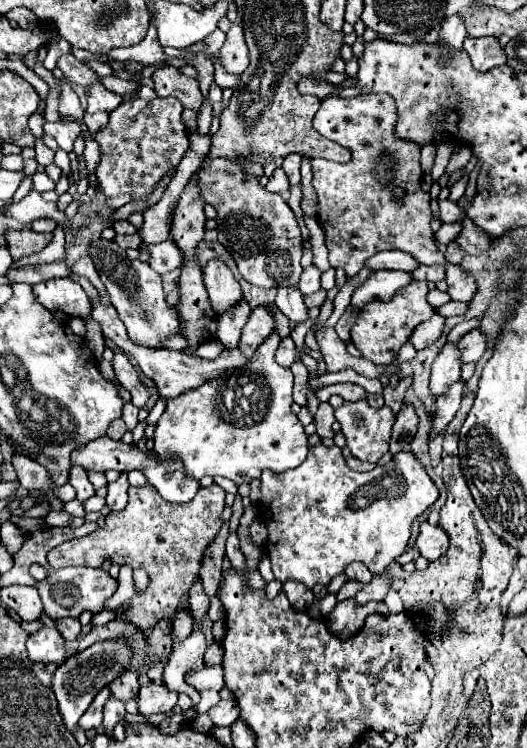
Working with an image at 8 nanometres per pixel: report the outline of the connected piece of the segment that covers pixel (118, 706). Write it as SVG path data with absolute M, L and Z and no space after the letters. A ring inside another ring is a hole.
M109 698L107 704L103 706L103 730L105 732L111 732L115 728L115 724L125 716L125 704L117 698Z

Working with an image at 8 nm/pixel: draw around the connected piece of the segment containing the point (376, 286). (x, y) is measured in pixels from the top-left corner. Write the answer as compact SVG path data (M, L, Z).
M377 270L371 272L369 278L353 292L351 304L355 308L363 308L367 302L371 300L389 300L393 298L393 294L409 284L413 278L409 272L397 272L397 270Z

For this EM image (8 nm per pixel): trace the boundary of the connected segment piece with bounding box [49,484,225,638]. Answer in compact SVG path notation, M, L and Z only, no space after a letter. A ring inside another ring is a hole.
M217 484L199 488L197 496L185 504L173 504L159 496L153 486L129 488L129 502L125 510L109 512L103 528L83 538L71 538L49 552L49 564L58 569L65 566L99 568L105 560L111 564L143 568L149 576L145 592L135 596L117 610L117 614L133 624L139 632L149 636L147 630L155 628L161 620L175 620L181 600L189 600L189 590L199 580L205 550L221 530L221 512L225 508L225 492Z

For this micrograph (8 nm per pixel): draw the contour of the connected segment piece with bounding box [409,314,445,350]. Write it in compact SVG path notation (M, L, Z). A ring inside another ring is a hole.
M433 314L433 318L429 318L427 322L419 324L417 330L413 330L409 342L413 344L415 350L423 350L423 348L427 348L429 344L433 344L433 342L441 336L441 332L443 332L443 324L445 324L445 318L439 316L439 314Z

